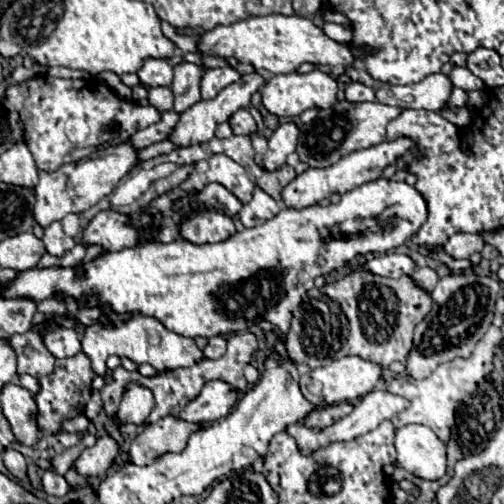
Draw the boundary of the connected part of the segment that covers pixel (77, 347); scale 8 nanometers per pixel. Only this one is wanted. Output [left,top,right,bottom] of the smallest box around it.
[44,327,82,359]

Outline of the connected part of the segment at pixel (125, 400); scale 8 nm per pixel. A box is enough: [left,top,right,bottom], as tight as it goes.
[116,381,154,425]

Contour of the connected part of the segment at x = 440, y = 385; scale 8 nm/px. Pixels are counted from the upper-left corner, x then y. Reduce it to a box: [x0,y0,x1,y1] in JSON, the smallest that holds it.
[388,325,502,443]

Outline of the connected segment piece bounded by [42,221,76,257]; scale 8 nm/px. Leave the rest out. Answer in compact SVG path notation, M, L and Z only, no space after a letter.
M58 221L44 229L44 239L42 241L44 241L46 251L50 255L54 255L54 257L62 257L66 251L70 251L76 245L74 239L64 233L64 229L62 229L62 225Z

